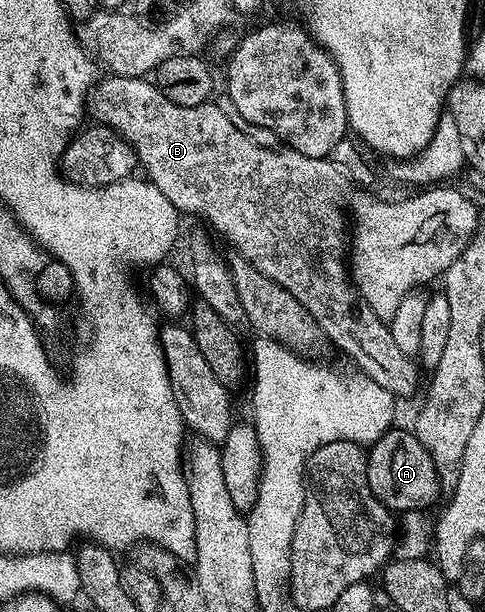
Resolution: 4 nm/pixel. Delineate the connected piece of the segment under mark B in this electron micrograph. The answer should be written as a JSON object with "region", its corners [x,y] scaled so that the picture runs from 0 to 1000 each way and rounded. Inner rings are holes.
{"region":[[[231,121],[221,126],[208,126],[186,149],[188,191],[192,186],[198,191],[192,194],[200,201],[223,204],[231,212],[245,214],[258,229],[278,242],[280,257],[293,278],[297,271],[295,283],[305,296],[315,297],[326,307],[326,314],[334,314],[334,320],[342,320],[342,327],[351,327],[351,333],[359,333],[363,343],[381,348],[388,345],[423,356],[480,402],[476,405],[480,410],[493,412],[509,428],[524,431],[524,438],[532,438],[532,444],[540,444],[551,454],[565,458],[565,464],[581,464],[581,471],[590,471],[590,477],[598,477],[598,484],[606,484],[606,490],[614,490],[614,497],[623,497],[623,503],[631,503],[631,510],[639,510],[639,516],[647,516],[662,547],[674,557],[678,552],[705,577],[720,578],[744,598],[736,600],[746,606],[751,616],[771,621],[771,627],[788,627],[788,634],[796,634],[796,641],[816,645],[825,654],[833,654],[839,644],[854,642],[858,629],[866,624],[866,611],[858,606],[860,593],[843,580],[833,578],[829,569],[821,569],[821,562],[812,562],[812,549],[802,528],[769,510],[763,497],[751,493],[726,464],[722,441],[713,433],[713,343],[711,338],[709,343],[701,338],[701,328],[709,324],[709,310],[701,306],[703,273],[676,258],[623,255],[623,248],[600,242],[536,239],[515,221],[495,212],[495,208],[487,206],[464,183],[458,183],[458,176],[443,165],[427,163],[400,175],[377,175],[346,163],[320,132],[307,131],[303,126],[270,127],[249,121]]]}

